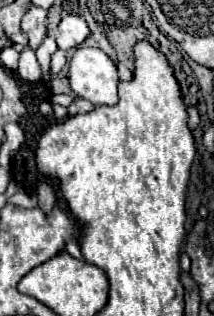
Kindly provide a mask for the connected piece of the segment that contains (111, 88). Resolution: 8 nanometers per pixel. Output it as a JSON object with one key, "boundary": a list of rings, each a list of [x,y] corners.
{"boundary":[[[78,48],[70,60],[72,90],[94,106],[118,104],[118,68],[100,48]]]}

